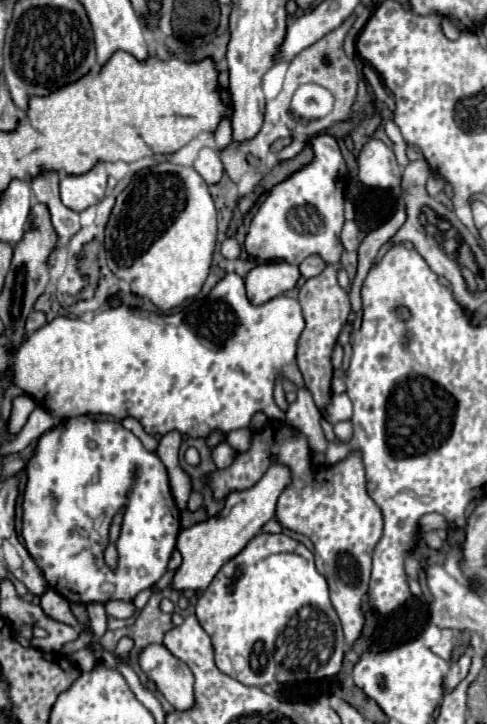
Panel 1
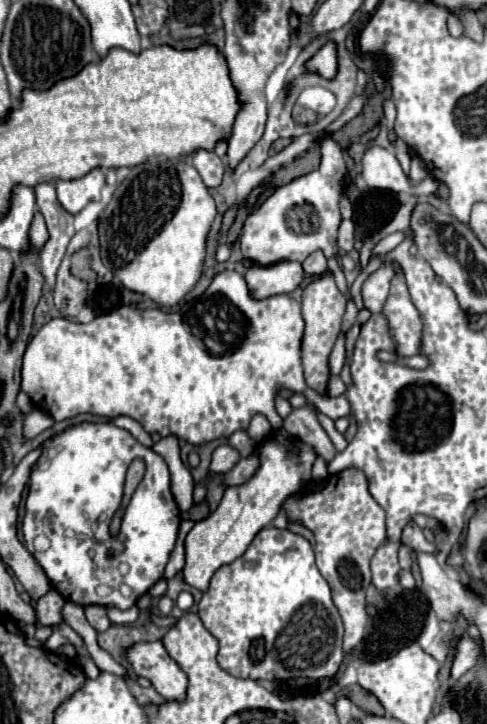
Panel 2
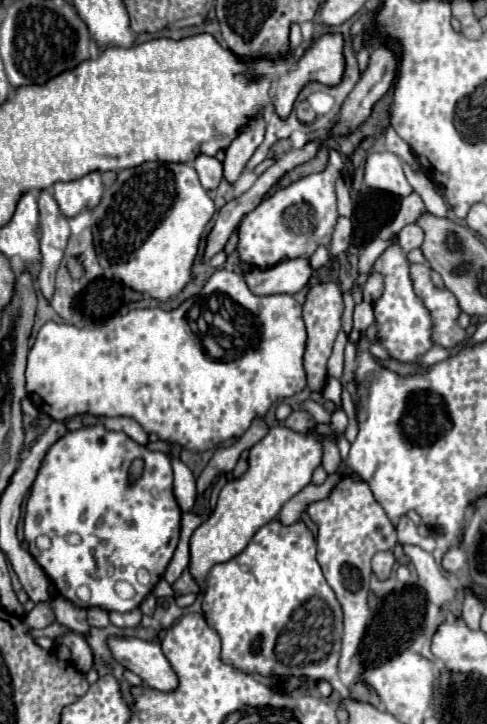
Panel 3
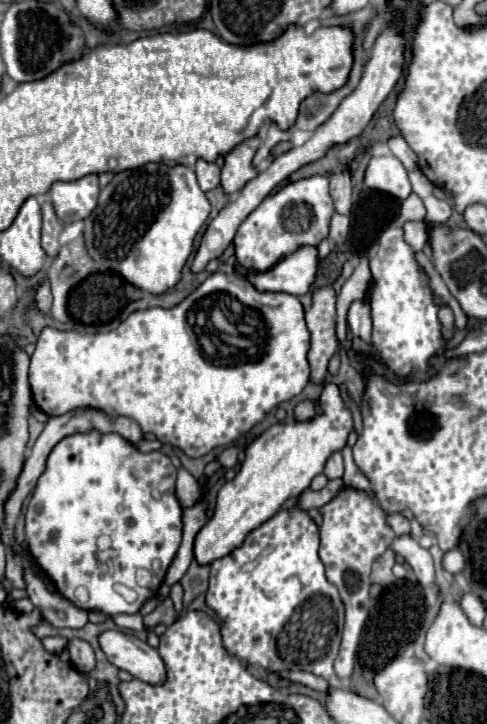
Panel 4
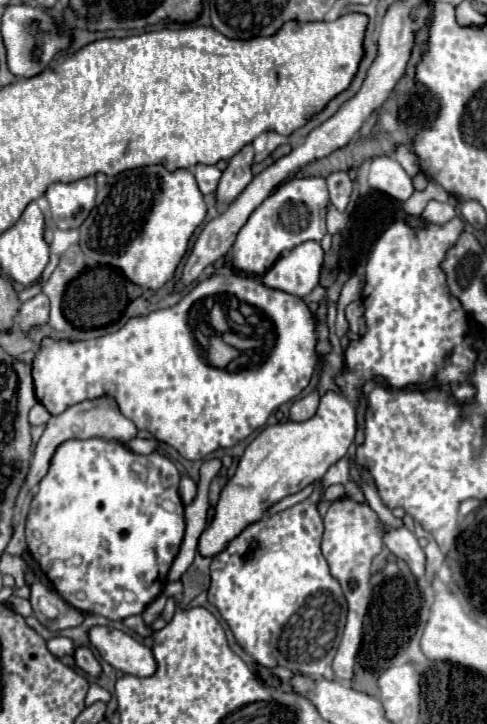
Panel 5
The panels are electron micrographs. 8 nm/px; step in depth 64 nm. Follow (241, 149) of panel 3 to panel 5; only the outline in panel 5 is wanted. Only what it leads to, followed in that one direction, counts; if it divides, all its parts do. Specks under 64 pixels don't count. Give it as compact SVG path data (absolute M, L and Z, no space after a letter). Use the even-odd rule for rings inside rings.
M252 144L244 146L236 156L230 158L228 168L222 172L218 190L216 190L216 202L218 206L226 206L236 196L252 182L252 160L254 160L254 150Z

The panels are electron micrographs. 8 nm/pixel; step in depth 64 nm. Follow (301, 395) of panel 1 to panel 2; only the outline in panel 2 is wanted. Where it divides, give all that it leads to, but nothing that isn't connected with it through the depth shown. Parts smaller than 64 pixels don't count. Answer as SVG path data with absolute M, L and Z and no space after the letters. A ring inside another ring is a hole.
M314 406L294 408L292 414L284 420L282 428L286 432L290 432L292 436L300 438L302 442L310 444L326 460L326 464L330 464L334 460L336 448L334 448L332 440L328 438L328 434L324 432L324 428L320 426Z

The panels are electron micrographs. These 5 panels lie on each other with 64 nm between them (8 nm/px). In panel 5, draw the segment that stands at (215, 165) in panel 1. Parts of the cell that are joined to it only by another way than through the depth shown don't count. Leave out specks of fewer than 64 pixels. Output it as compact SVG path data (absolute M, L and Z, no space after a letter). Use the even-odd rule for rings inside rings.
M198 164L194 168L194 176L196 176L196 182L198 182L198 188L202 194L212 194L220 182L220 176L222 172L216 168L216 166L204 166L204 164Z

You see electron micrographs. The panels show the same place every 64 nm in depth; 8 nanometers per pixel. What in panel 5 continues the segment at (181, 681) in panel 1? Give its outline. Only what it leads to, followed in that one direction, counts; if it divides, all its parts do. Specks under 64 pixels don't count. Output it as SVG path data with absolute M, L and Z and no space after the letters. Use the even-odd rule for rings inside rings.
M92 626L88 630L88 638L90 644L100 652L100 656L124 674L152 676L152 672L156 670L152 650L142 642L136 642L122 630L110 626Z

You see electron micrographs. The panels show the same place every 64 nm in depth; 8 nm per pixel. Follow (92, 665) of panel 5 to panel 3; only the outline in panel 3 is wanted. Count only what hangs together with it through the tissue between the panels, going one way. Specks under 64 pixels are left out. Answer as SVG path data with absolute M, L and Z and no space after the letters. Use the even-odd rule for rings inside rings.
M68 632L66 636L62 638L56 638L56 644L64 644L70 648L72 652L72 664L82 672L86 674L92 664L94 664L94 656L92 656L92 650L88 646L88 642L84 640L84 636L76 634L76 632Z

